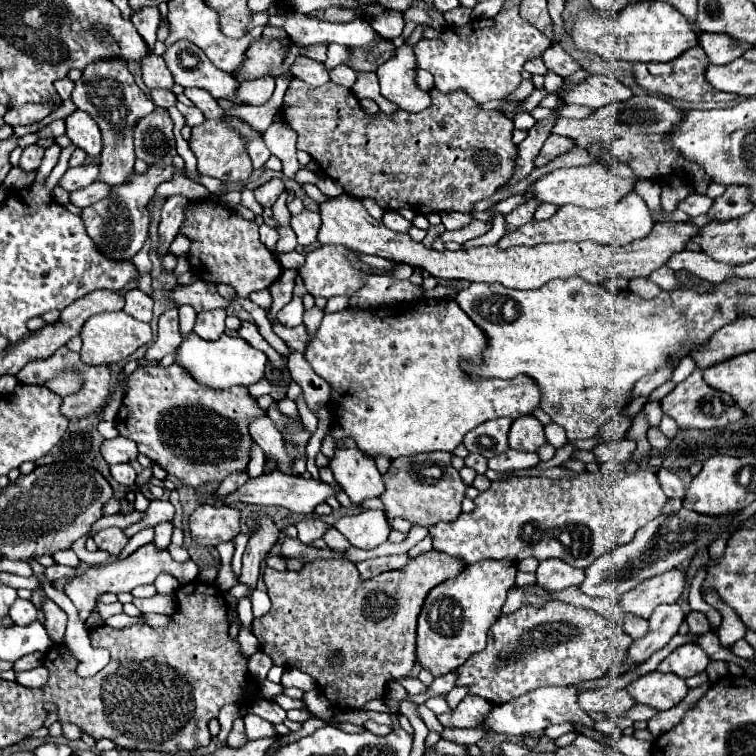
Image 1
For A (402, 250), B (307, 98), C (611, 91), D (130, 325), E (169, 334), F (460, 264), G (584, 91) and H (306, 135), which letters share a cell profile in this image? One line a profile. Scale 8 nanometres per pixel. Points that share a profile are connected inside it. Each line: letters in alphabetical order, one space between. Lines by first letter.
A F
B H
C G
D
E

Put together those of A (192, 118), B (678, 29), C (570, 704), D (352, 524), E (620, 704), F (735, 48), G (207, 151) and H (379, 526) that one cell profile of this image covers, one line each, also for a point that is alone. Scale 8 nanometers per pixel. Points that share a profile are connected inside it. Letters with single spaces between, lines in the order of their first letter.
A
B
C
D H
E
F
G

